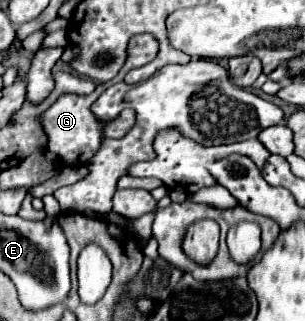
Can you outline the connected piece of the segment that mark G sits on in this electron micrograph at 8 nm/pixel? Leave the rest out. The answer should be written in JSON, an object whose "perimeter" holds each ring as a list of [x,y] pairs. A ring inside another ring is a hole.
{"perimeter":[[[101,83],[95,87],[93,93],[89,95],[73,95],[73,93],[65,93],[61,95],[45,113],[39,115],[41,127],[49,137],[49,145],[47,149],[51,153],[55,153],[61,161],[65,161],[65,165],[85,165],[87,159],[91,159],[95,155],[95,151],[101,145],[101,137],[121,137],[127,127],[135,124],[135,111],[132,109],[123,110],[120,115],[109,125],[101,125],[95,115],[91,113],[91,105],[97,101],[97,97],[109,87],[109,83]]]}

